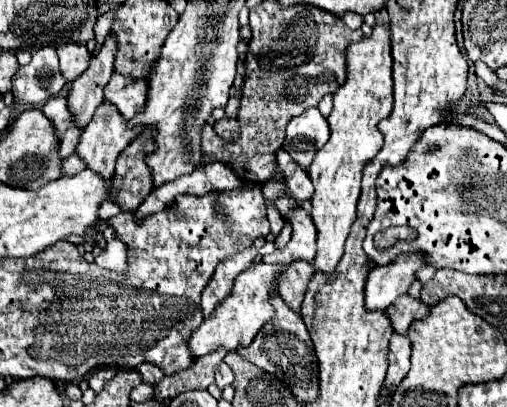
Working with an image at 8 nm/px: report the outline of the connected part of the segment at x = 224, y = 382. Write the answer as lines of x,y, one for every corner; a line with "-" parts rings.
223,361
221,365
219,365
219,369
215,371
215,385
219,387
219,389
225,389
227,385
231,385
233,383
233,371
231,371
231,367

